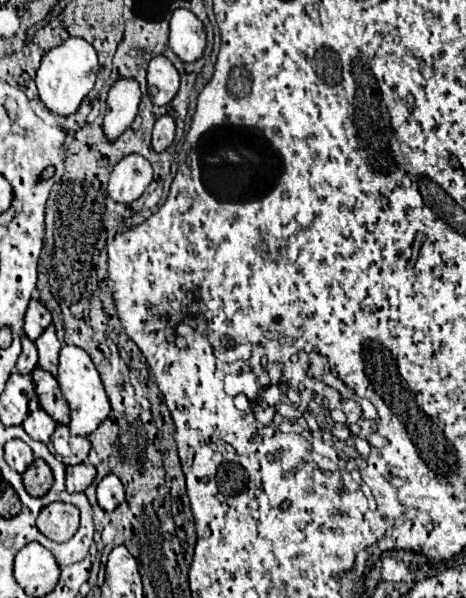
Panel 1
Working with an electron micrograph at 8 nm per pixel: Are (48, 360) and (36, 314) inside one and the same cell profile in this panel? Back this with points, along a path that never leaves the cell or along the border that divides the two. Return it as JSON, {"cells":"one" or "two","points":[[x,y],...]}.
{"cells":"two","points":[[35,341],[38,340],[38,338],[44,333],[44,330],[46,330],[48,326],[53,325]]}

